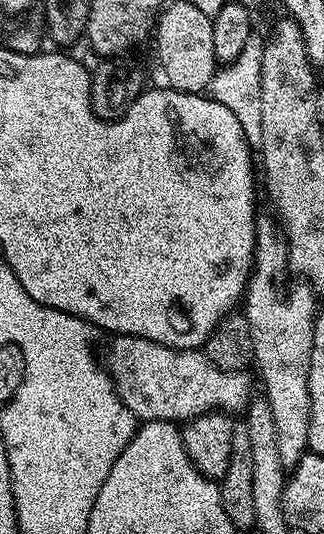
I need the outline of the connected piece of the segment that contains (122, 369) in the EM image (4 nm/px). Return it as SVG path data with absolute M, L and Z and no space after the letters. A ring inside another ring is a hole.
M115 335L114 340L110 344L110 364L108 363L108 371L110 373L110 378L114 382L114 388L118 392L118 396L122 400L122 406L127 408L128 411L134 415L139 421L145 422L147 420L169 420L171 422L185 422L196 418L197 416L203 416L206 412L213 412L215 410L220 412L225 412L227 414L238 414L245 413L246 409L250 407L250 401L252 399L252 393L254 384L256 388L256 380L249 371L245 372L229 372L228 370L220 370L216 367L212 361L206 357L205 351L196 349L196 348L169 348L163 344L157 344L151 340L145 340L139 336L120 336Z

